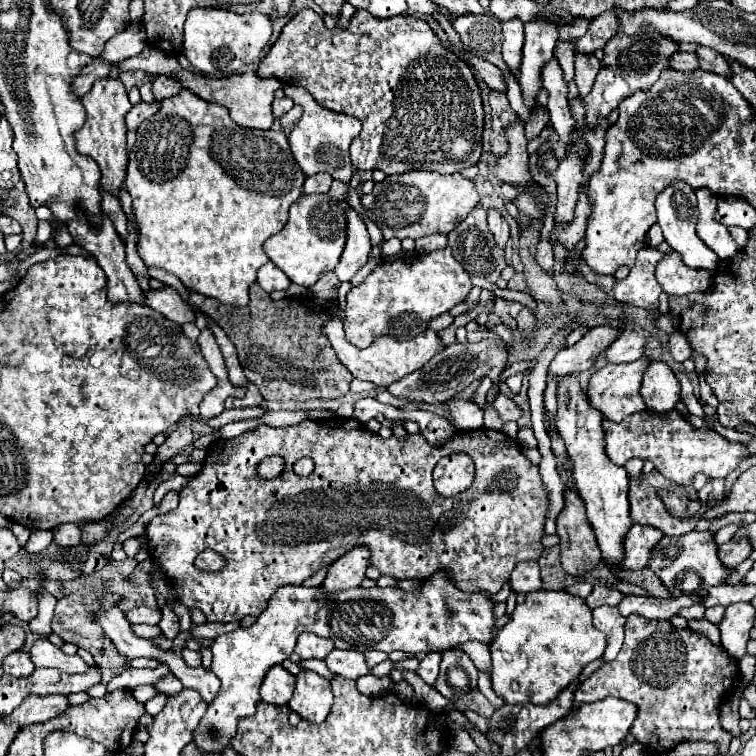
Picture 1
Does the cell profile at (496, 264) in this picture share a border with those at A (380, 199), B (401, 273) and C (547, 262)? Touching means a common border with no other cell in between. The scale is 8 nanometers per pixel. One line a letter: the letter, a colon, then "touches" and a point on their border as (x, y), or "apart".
A: touches (462, 219)
B: touches (457, 260)
C: apart

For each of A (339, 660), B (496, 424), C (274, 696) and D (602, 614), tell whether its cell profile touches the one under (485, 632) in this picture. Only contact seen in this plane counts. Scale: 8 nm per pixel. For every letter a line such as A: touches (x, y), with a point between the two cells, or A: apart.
A: touches (348, 649)
B: apart
C: touches (264, 677)
D: apart

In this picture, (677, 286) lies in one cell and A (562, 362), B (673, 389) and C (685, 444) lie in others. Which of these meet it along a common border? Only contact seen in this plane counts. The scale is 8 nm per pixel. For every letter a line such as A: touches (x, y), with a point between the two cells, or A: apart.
A: apart
B: apart
C: apart

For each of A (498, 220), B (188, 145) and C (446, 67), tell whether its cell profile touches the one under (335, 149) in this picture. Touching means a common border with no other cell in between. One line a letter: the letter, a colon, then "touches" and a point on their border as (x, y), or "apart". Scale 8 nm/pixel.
A: apart
B: touches (293, 157)
C: touches (333, 111)

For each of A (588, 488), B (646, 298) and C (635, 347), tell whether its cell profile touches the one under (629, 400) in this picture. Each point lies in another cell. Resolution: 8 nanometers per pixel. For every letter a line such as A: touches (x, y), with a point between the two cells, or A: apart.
A: touches (591, 406)
B: apart
C: touches (624, 362)

